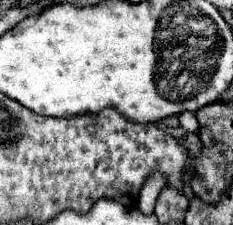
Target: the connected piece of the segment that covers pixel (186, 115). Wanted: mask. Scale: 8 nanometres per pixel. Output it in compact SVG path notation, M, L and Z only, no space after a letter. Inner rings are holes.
M182 111L178 115L178 121L180 121L180 127L186 129L186 131L196 131L198 129L198 119L192 111Z

